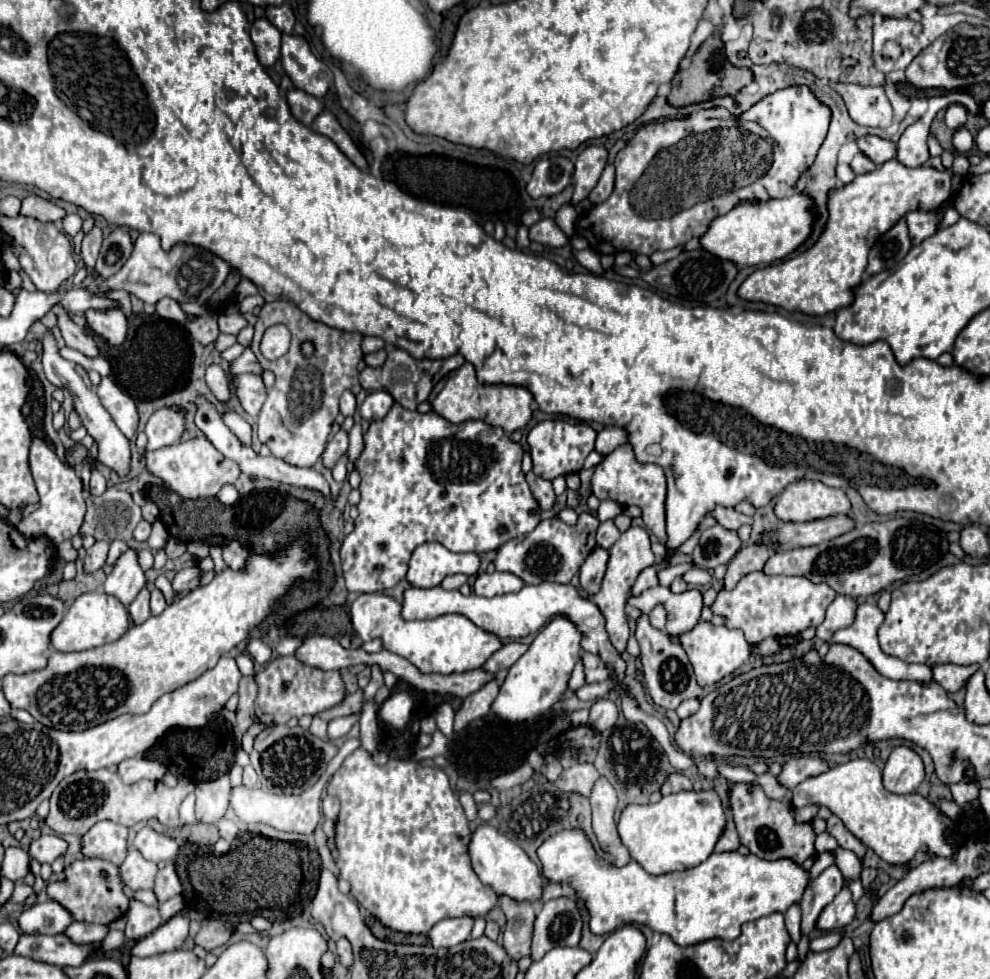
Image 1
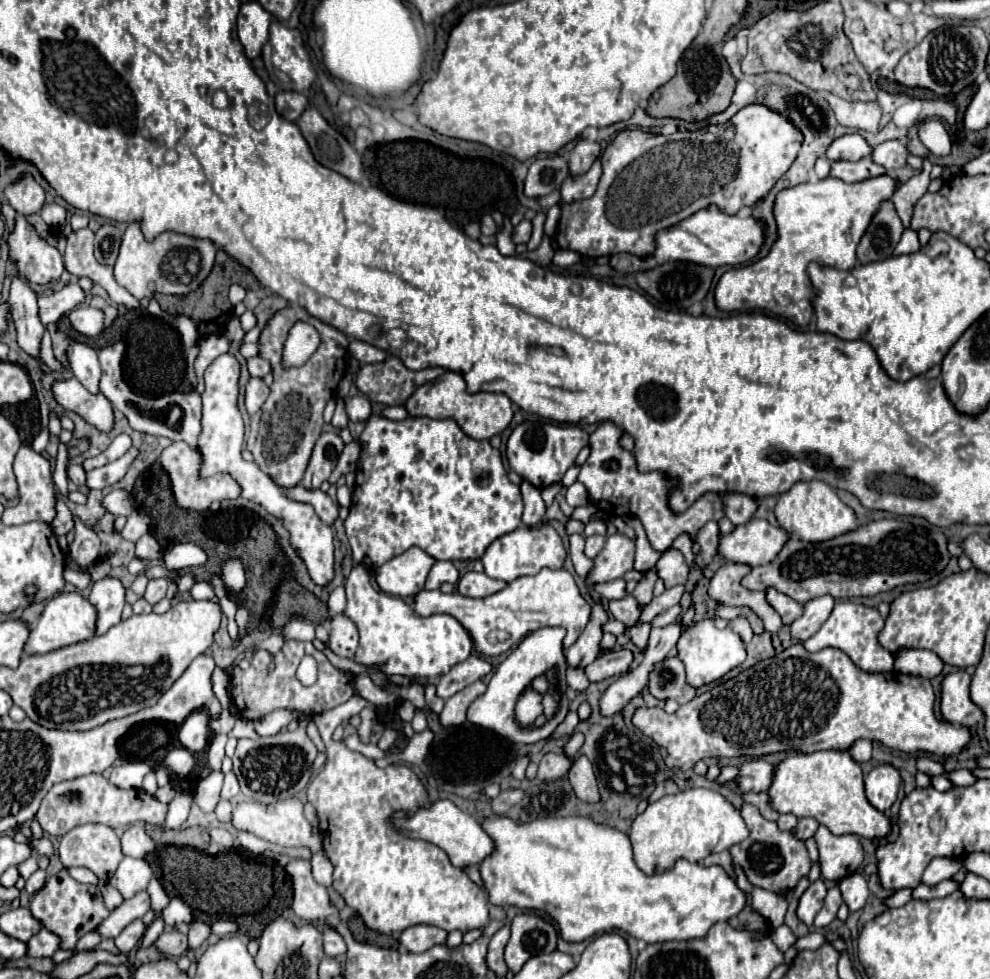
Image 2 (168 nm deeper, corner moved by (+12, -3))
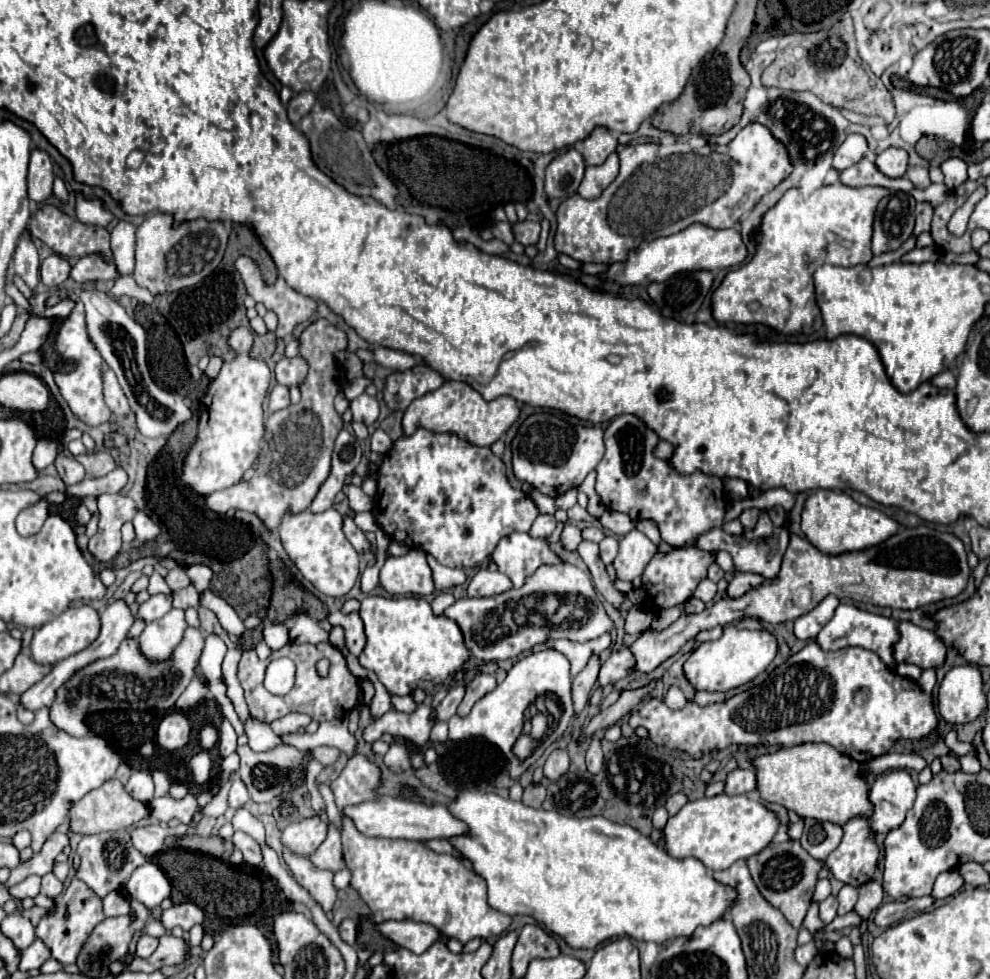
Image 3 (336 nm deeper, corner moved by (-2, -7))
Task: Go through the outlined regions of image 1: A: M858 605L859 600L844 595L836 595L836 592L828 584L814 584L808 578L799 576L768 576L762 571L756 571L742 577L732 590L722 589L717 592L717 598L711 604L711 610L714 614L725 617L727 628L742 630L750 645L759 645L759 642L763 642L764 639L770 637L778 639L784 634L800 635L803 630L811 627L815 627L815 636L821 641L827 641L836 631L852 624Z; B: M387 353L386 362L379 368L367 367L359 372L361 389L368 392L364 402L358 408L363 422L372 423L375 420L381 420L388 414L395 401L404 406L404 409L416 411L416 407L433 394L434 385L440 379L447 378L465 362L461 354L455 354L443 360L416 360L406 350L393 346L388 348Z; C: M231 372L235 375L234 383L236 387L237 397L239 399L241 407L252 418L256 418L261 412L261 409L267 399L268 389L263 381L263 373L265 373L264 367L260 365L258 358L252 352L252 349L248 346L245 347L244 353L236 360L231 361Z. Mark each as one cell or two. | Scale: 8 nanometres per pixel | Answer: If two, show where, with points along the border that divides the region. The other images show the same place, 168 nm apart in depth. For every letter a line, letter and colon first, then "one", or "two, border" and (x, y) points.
A: two, border (837, 596), (829, 603), (825, 609), (823, 619), (815, 627)
B: two, border (368, 392), (370, 390), (384, 389), (395, 400)
C: two, border (262, 375), (245, 372), (235, 376)

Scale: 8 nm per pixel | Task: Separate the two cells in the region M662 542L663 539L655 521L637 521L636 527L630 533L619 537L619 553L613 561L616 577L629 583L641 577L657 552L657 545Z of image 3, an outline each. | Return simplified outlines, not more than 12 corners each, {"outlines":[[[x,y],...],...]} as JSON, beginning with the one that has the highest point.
{"outlines":[[[637,521],[635,529],[644,533],[652,543],[663,539],[655,521]],[[638,529],[619,537],[616,577],[642,576],[657,545]]]}

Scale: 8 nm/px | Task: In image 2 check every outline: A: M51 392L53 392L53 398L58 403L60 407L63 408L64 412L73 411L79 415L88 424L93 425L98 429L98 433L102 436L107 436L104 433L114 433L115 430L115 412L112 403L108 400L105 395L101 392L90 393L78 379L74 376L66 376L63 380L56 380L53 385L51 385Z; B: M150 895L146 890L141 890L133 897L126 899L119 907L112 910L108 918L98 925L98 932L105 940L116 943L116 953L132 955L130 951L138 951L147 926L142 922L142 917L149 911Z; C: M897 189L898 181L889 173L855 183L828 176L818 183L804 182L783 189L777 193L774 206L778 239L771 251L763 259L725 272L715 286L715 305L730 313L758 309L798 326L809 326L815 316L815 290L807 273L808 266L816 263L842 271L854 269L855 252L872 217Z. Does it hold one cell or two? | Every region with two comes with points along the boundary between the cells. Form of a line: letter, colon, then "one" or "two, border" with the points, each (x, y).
A: one
B: two, border (141, 918), (132, 920), (110, 939)
C: one

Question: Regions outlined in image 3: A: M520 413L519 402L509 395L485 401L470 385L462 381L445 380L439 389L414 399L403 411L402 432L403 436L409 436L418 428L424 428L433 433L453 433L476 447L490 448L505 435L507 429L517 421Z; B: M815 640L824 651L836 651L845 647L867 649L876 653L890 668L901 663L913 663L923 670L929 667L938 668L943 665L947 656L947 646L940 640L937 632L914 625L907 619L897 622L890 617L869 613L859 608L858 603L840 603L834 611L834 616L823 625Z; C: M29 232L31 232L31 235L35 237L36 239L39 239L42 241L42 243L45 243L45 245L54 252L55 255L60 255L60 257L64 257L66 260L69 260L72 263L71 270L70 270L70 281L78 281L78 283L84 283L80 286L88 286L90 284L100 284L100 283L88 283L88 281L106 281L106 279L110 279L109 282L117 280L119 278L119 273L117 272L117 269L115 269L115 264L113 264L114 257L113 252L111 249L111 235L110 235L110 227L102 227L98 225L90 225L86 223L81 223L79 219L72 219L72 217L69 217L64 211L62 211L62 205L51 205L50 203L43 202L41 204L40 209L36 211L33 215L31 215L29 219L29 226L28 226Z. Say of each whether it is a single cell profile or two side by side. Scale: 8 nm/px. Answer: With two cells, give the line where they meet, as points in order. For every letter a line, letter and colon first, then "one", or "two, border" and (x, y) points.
A: one
B: two, border (897, 622), (898, 638), (890, 646), (890, 656), (895, 665)
C: two, border (73, 261), (88, 254), (99, 254), (105, 260), (112, 262)

